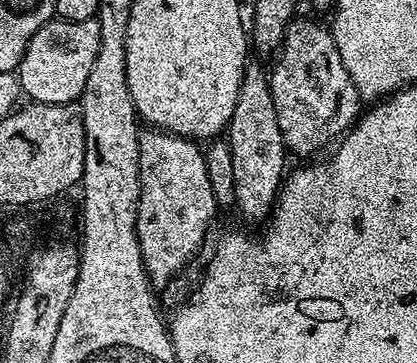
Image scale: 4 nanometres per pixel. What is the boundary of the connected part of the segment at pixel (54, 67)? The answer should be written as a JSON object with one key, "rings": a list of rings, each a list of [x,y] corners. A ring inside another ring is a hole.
{"rings":[[[55,18],[49,20],[32,38],[16,69],[21,91],[36,104],[73,104],[88,82],[88,70],[96,62],[96,50],[100,50],[100,26],[97,19],[72,22]]]}

